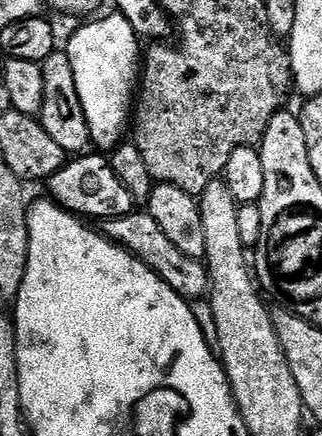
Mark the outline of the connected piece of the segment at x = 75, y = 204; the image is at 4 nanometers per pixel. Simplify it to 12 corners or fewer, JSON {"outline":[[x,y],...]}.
{"outline":[[78,154],[45,181],[79,218],[115,220],[134,195],[105,155]]}

